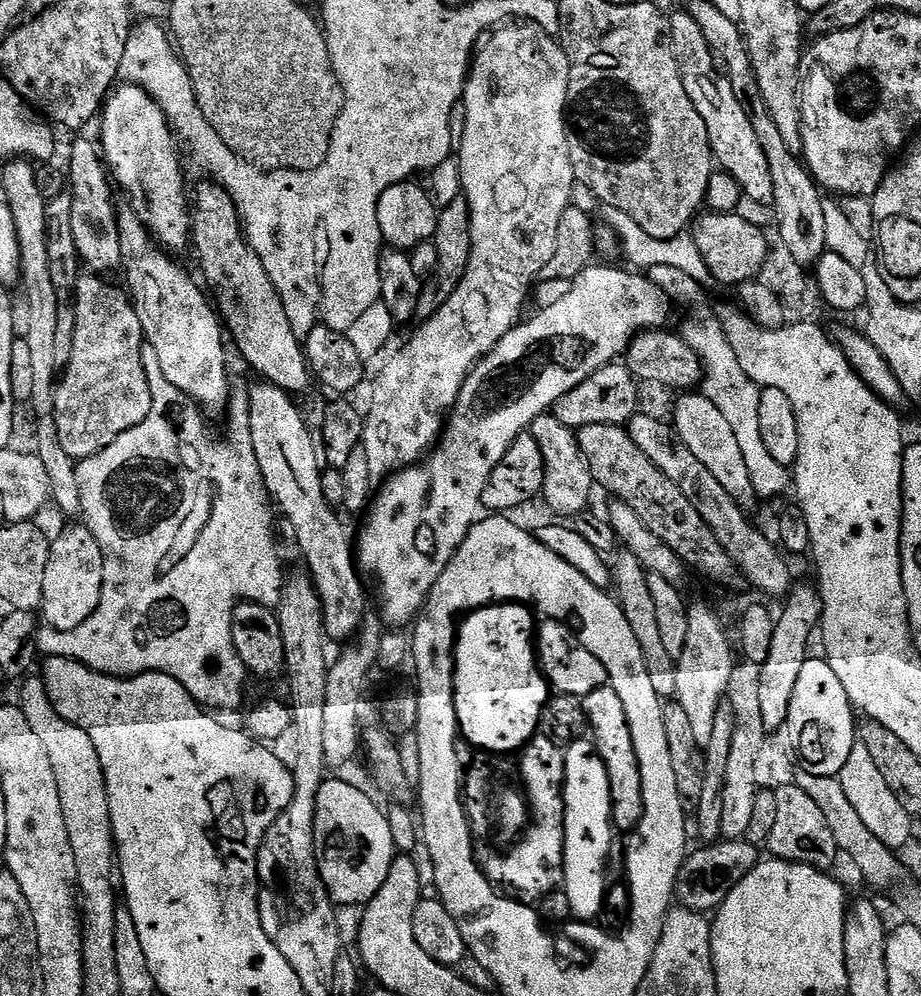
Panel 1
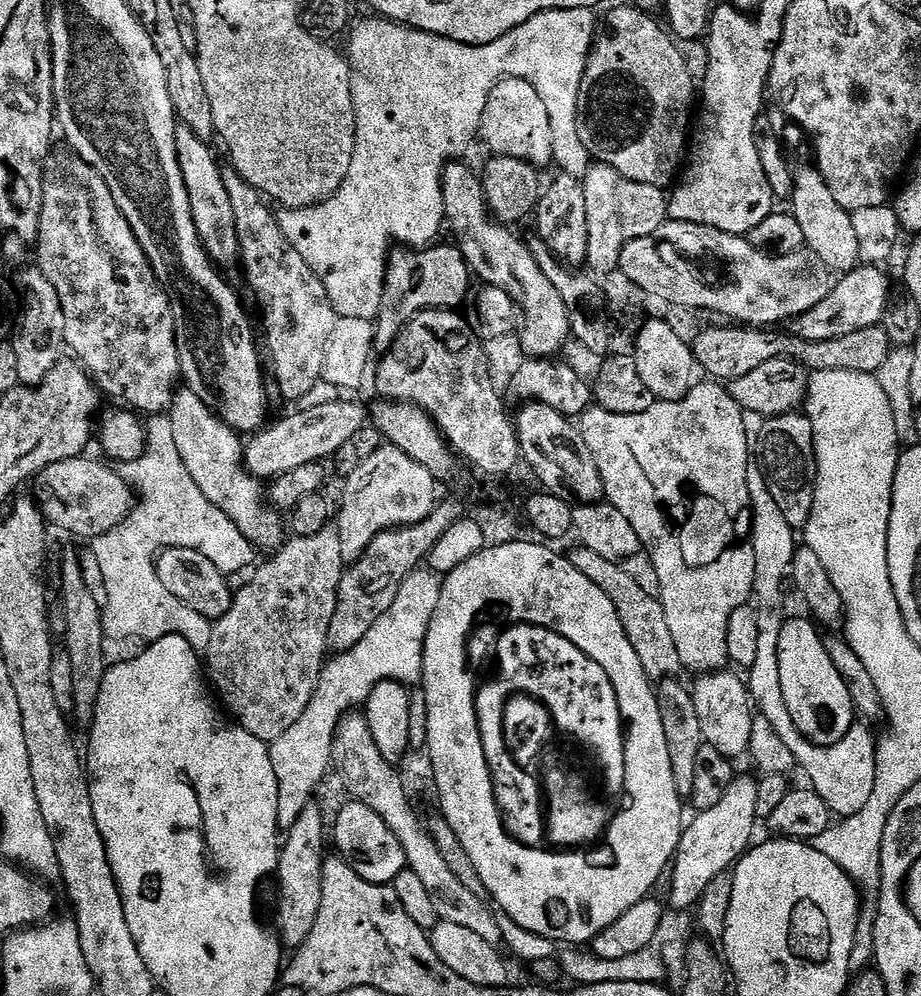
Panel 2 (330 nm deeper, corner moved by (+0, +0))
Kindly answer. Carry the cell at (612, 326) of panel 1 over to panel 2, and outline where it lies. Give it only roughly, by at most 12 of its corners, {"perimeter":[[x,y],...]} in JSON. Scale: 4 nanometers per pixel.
{"perimeter":[[858,266],[791,335],[826,342],[877,327],[890,307],[889,273]]}

